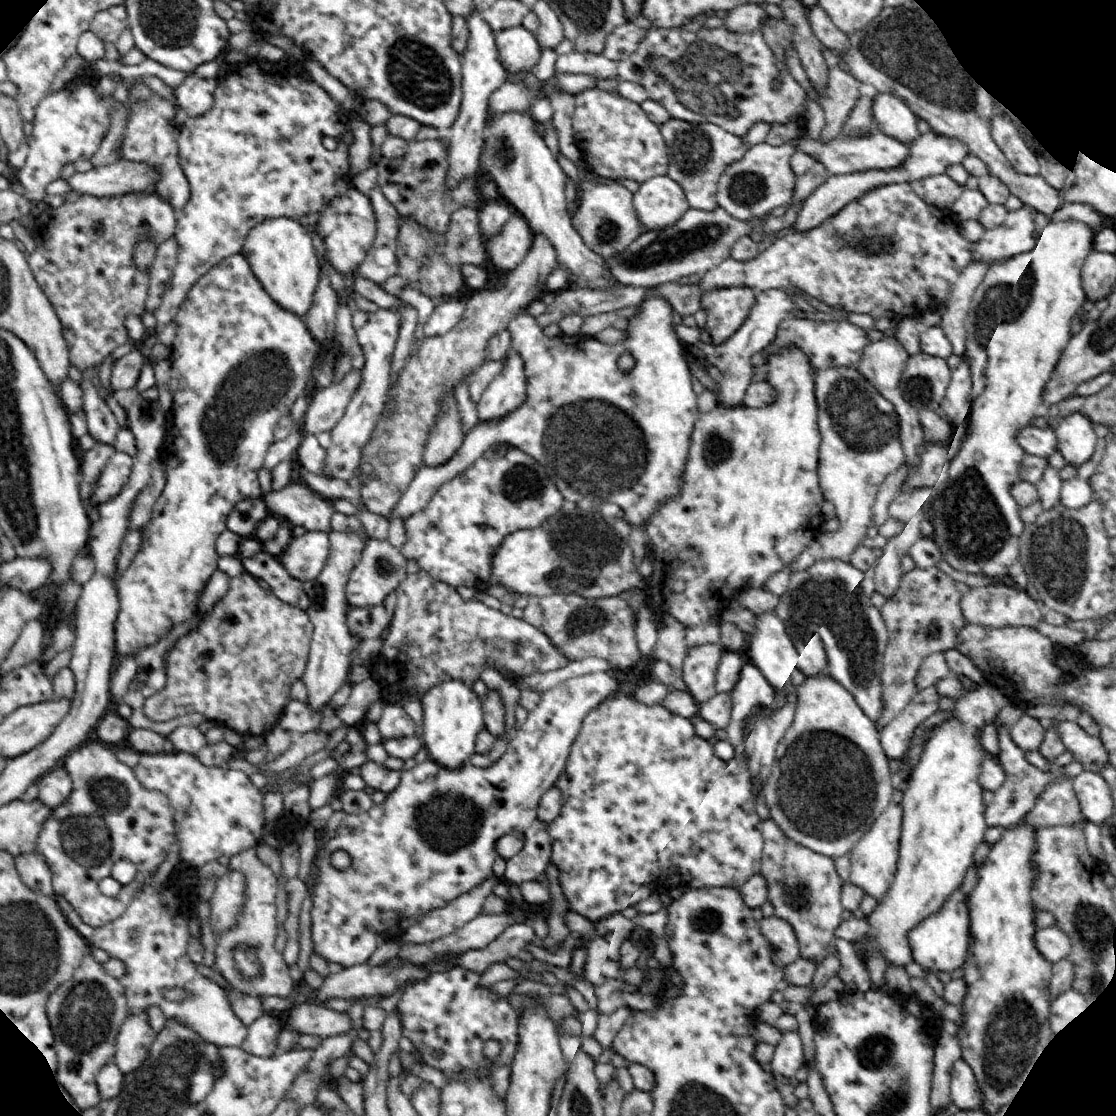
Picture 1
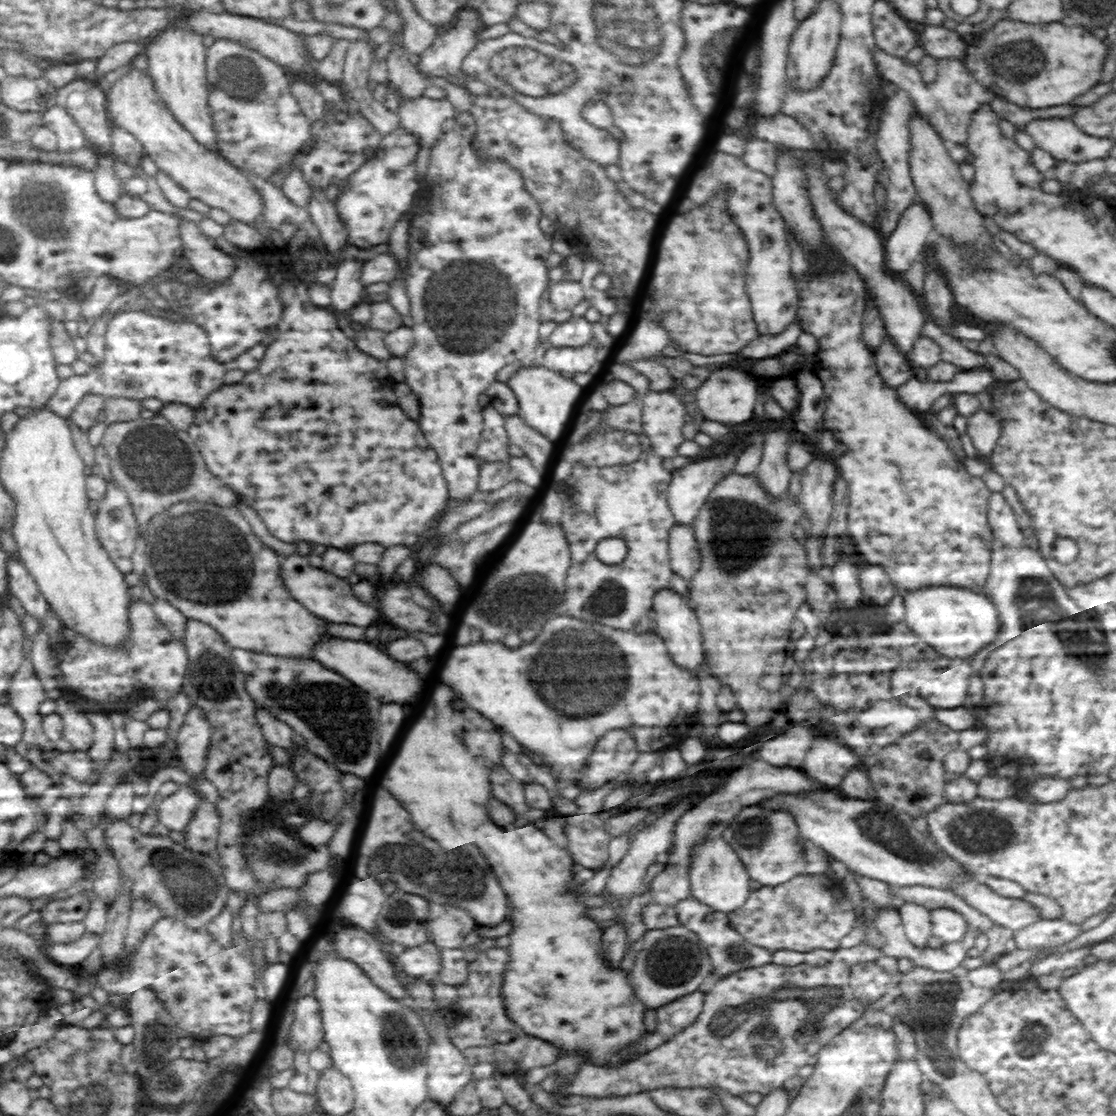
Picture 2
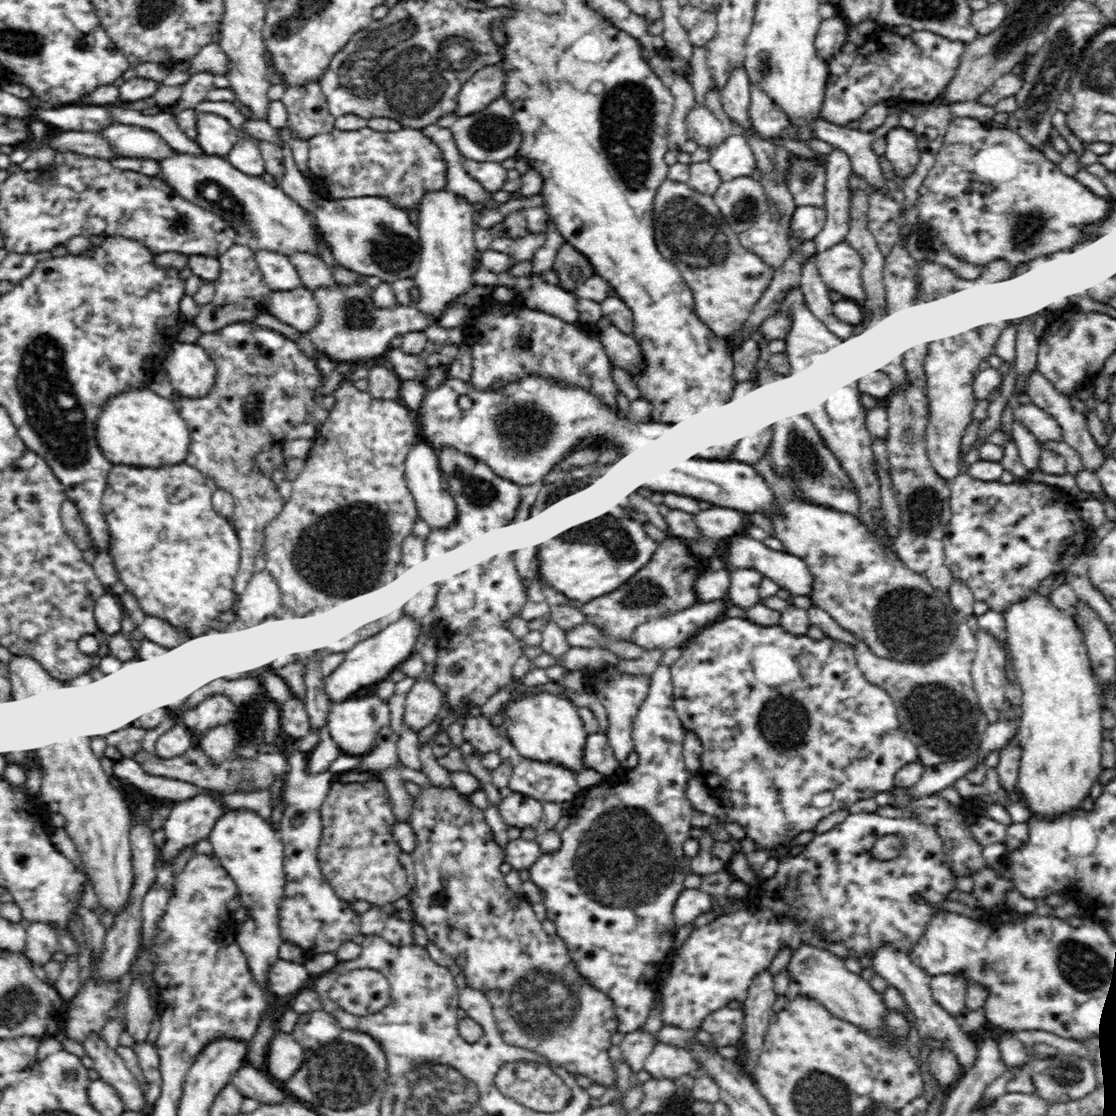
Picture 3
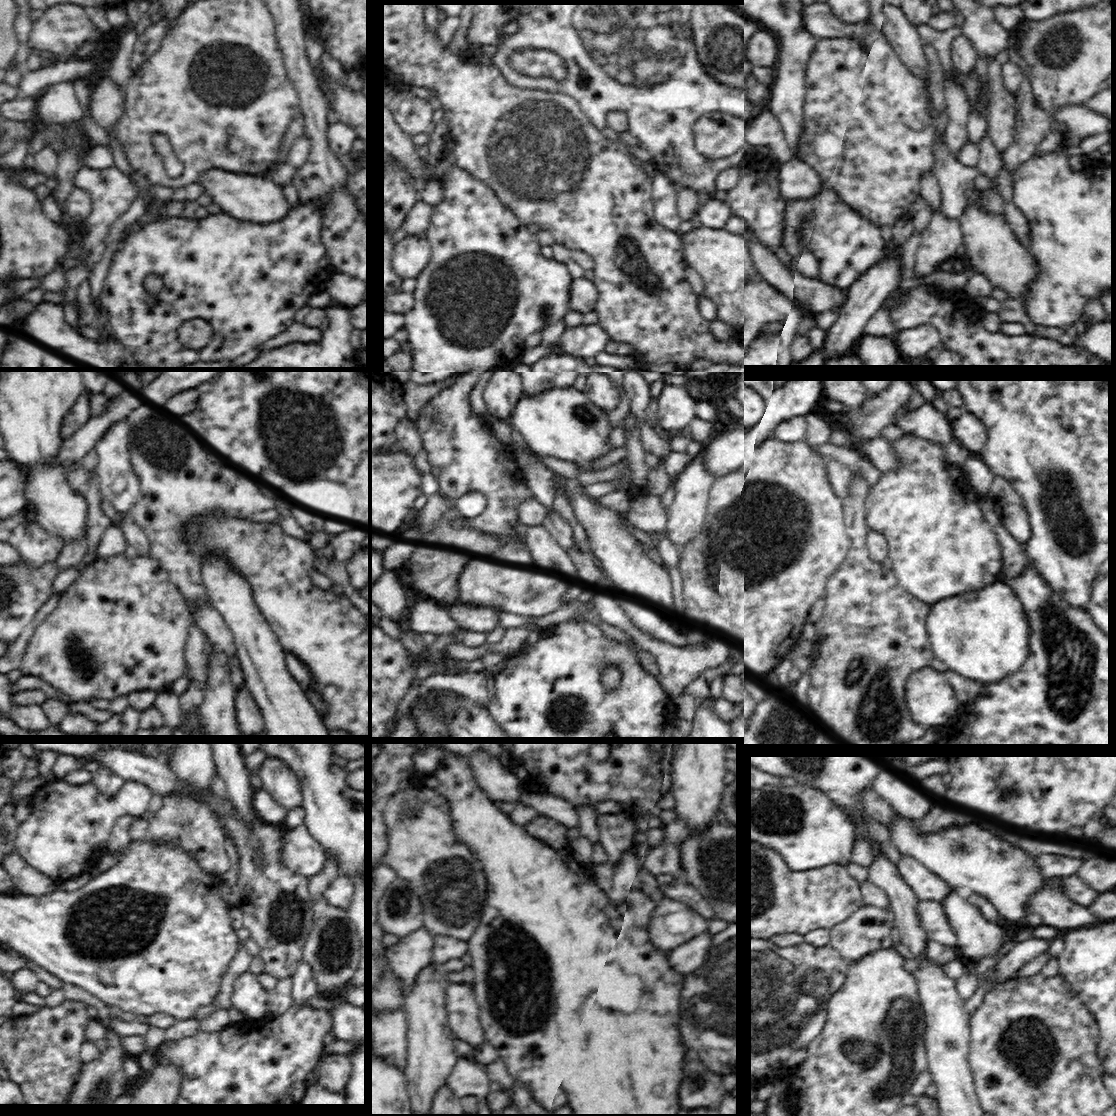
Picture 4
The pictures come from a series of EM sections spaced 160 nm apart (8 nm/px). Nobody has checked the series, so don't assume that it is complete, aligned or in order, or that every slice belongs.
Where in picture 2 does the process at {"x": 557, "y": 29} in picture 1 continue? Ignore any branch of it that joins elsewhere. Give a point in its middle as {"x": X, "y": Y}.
{"x": 916, "y": 919}

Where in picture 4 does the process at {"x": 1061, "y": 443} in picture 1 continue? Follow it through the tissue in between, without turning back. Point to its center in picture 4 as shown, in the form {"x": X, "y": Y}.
{"x": 249, "y": 997}

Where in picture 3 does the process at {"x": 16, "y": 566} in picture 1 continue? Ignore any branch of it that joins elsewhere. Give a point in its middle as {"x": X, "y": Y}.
{"x": 190, "y": 820}

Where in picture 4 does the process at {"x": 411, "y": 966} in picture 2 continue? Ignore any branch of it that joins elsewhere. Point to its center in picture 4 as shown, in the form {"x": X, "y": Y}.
{"x": 406, "y": 958}

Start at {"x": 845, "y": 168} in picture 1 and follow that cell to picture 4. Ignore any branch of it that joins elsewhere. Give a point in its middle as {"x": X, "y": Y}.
{"x": 687, "y": 958}

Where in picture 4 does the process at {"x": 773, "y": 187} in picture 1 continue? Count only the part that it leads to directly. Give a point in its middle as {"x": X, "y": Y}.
{"x": 672, "y": 923}

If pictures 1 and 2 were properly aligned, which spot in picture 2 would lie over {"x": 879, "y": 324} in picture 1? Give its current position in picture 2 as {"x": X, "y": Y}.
{"x": 477, "y": 951}

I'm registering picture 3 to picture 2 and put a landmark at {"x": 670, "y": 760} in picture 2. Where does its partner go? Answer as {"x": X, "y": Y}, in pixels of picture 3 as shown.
{"x": 444, "y": 332}

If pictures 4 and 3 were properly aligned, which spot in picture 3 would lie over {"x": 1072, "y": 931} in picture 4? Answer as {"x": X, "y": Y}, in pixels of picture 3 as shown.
{"x": 106, "y": 104}

